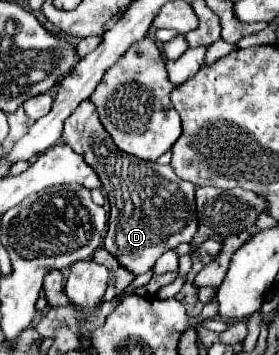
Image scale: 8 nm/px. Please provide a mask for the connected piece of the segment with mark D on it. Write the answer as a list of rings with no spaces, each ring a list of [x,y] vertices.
[[[85,100],[81,106],[77,106],[75,112],[65,120],[63,142],[73,146],[73,150],[77,150],[93,170],[97,170],[103,182],[105,194],[111,204],[109,230],[103,238],[103,246],[111,256],[117,258],[123,268],[127,268],[135,276],[145,274],[161,254],[181,242],[193,240],[197,232],[195,184],[177,178],[171,166],[161,166],[157,162],[147,162],[121,152],[99,122],[97,108],[91,100]]]

